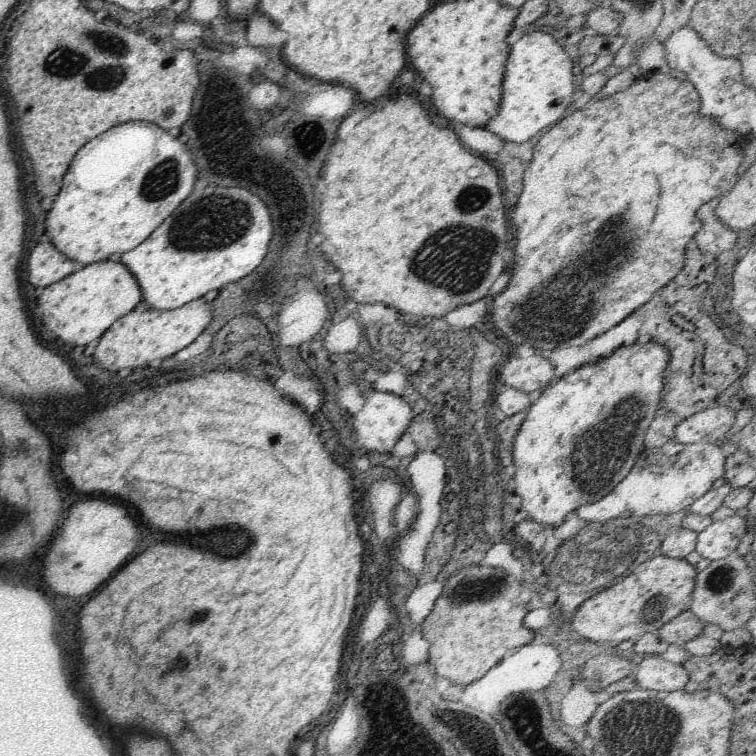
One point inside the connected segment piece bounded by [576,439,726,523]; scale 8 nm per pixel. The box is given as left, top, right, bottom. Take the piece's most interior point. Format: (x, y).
(667, 480)

